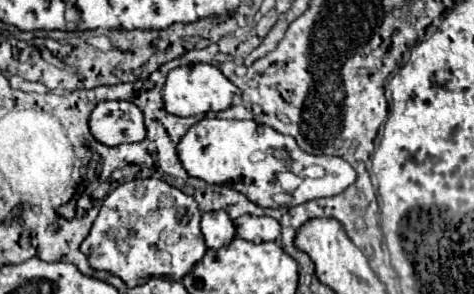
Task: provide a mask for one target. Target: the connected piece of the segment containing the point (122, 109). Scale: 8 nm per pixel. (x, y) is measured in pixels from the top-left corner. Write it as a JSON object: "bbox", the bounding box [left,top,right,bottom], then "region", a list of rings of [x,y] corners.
{"bbox":[89,100,145,146],"region":[[[121,100],[99,102],[89,116],[89,128],[95,140],[105,146],[141,142],[145,138],[141,110]]]}

